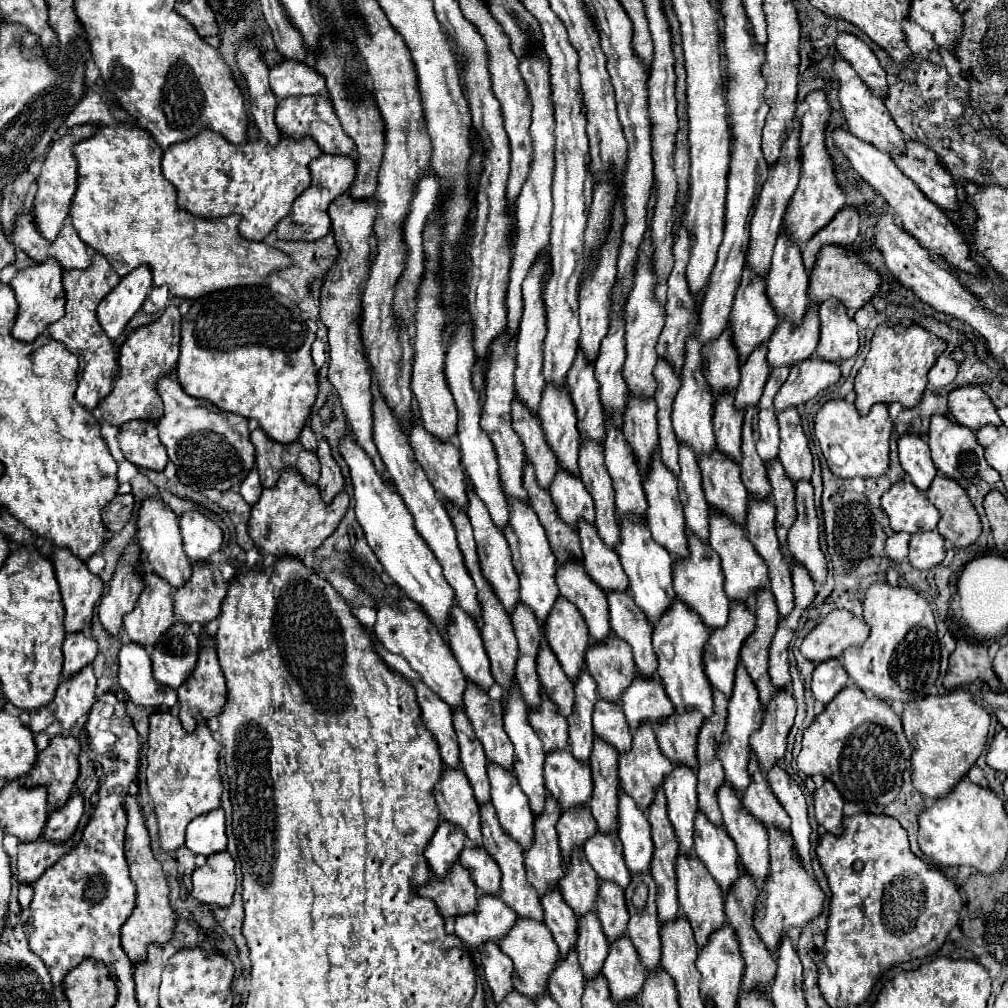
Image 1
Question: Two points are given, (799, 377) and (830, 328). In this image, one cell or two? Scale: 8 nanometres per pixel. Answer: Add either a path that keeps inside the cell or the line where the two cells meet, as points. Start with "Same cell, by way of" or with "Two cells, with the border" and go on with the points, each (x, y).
Two cells, with the border (813, 356), (815, 359), (822, 359), (822, 362), (831, 362), (838, 364)

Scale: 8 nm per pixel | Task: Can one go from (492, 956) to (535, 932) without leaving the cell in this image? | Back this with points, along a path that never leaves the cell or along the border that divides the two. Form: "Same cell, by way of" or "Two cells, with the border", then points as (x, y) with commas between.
Two cells, with the border (499, 944), (501, 951), (503, 951), (505, 955), (508, 955), (511, 958), (511, 961), (514, 965), (514, 990)

